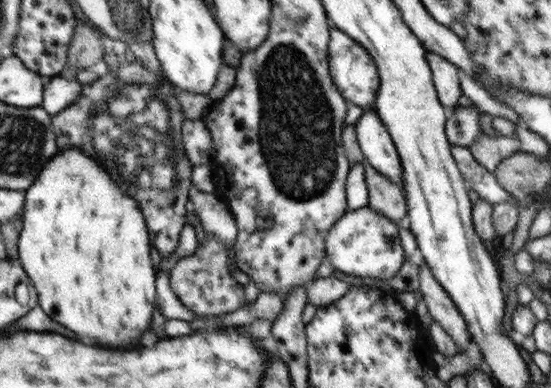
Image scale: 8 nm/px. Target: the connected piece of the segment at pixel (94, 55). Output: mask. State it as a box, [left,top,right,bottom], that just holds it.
[59,20,107,80]

